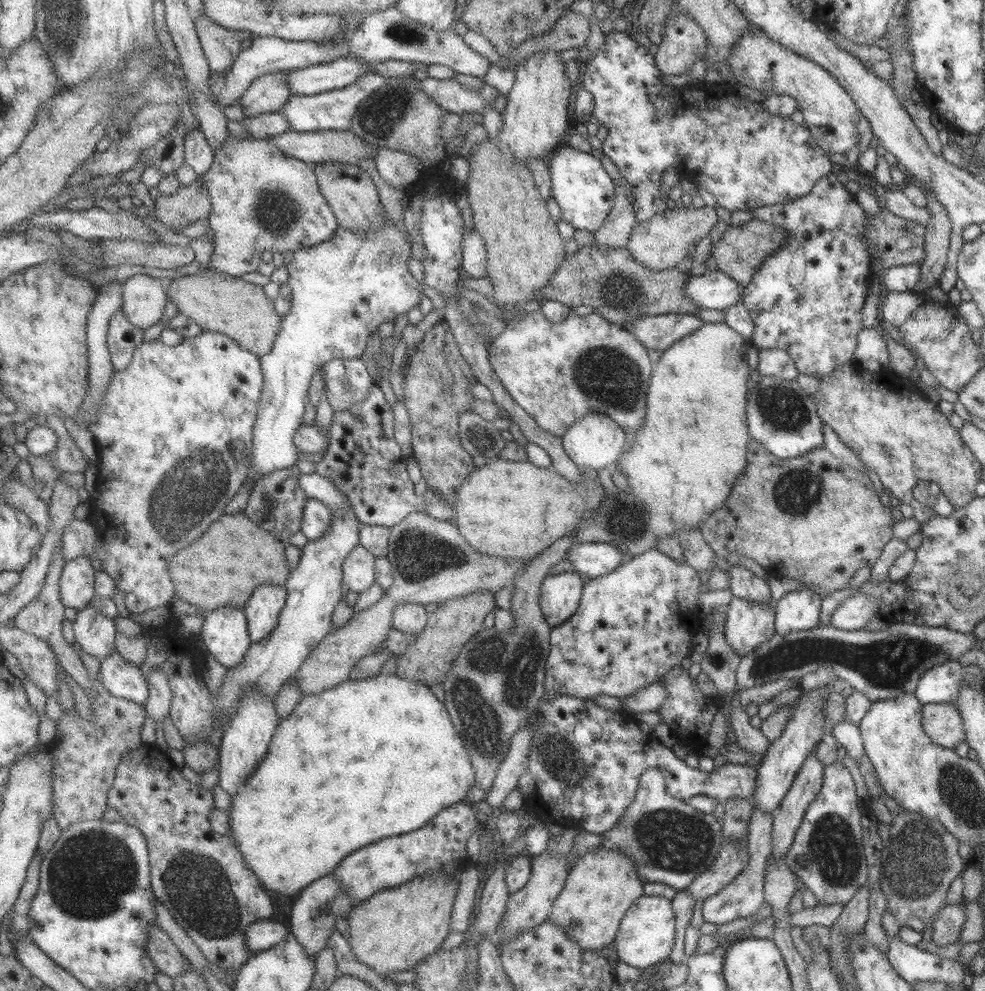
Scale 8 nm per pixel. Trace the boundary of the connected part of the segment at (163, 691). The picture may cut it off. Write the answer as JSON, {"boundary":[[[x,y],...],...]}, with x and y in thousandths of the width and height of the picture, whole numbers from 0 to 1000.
{"boundary":[[[153,674],[150,687],[152,701],[150,707],[146,710],[148,718],[155,727],[168,729],[168,725],[173,723],[177,705],[177,698],[175,697],[172,685],[162,676]]]}

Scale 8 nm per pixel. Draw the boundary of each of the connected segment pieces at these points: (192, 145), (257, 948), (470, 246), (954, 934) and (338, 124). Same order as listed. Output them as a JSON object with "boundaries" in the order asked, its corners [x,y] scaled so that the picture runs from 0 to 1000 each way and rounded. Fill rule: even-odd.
{"boundaries":[[[[204,129],[190,135],[188,153],[190,164],[198,172],[200,178],[212,174],[218,165],[219,151]]],[[[279,928],[259,929],[250,938],[250,954],[255,965],[287,951],[292,946],[293,939],[295,936],[285,932],[285,930],[279,930]]],[[[480,230],[470,235],[468,241],[468,270],[478,282],[493,276],[493,250],[491,242]]],[[[979,907],[972,913],[959,912],[953,918],[951,925],[946,932],[945,947],[951,955],[968,953],[975,947],[975,938],[980,928],[977,912]]],[[[375,74],[365,77],[356,87],[350,89],[326,93],[320,96],[296,96],[287,111],[287,116],[293,125],[295,132],[327,132],[327,131],[355,131],[357,119],[363,108],[381,93],[389,90],[393,78],[387,75]]]]}

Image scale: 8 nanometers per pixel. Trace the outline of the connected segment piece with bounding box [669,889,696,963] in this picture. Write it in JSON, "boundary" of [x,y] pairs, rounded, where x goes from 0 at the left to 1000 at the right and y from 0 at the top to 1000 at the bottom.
{"boundary":[[[697,897],[686,899],[682,908],[680,908],[685,925],[684,954],[679,964],[683,972],[689,971],[689,968],[693,965],[693,942],[695,942],[695,936],[701,933],[699,928],[706,909]]]}

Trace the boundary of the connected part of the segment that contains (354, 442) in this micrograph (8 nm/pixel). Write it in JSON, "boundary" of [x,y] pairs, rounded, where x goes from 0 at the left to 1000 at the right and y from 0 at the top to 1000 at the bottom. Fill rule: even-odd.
{"boundary":[[[381,386],[376,400],[359,412],[339,416],[335,433],[335,448],[321,476],[334,481],[356,505],[358,515],[369,530],[397,534],[413,519],[434,519],[434,508],[419,497],[420,488],[413,481],[412,461],[400,445],[398,411]]]}

